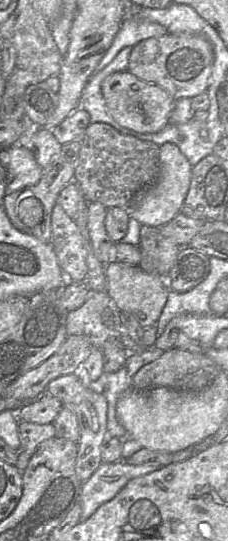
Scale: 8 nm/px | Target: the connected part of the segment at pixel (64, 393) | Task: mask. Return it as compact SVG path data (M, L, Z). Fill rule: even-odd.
M69 374L56 378L47 385L46 394L58 399L62 406L73 411L79 425L78 452L75 473L80 483L86 482L102 463L101 445L107 432L107 402L103 395L89 390L82 382L80 374Z

